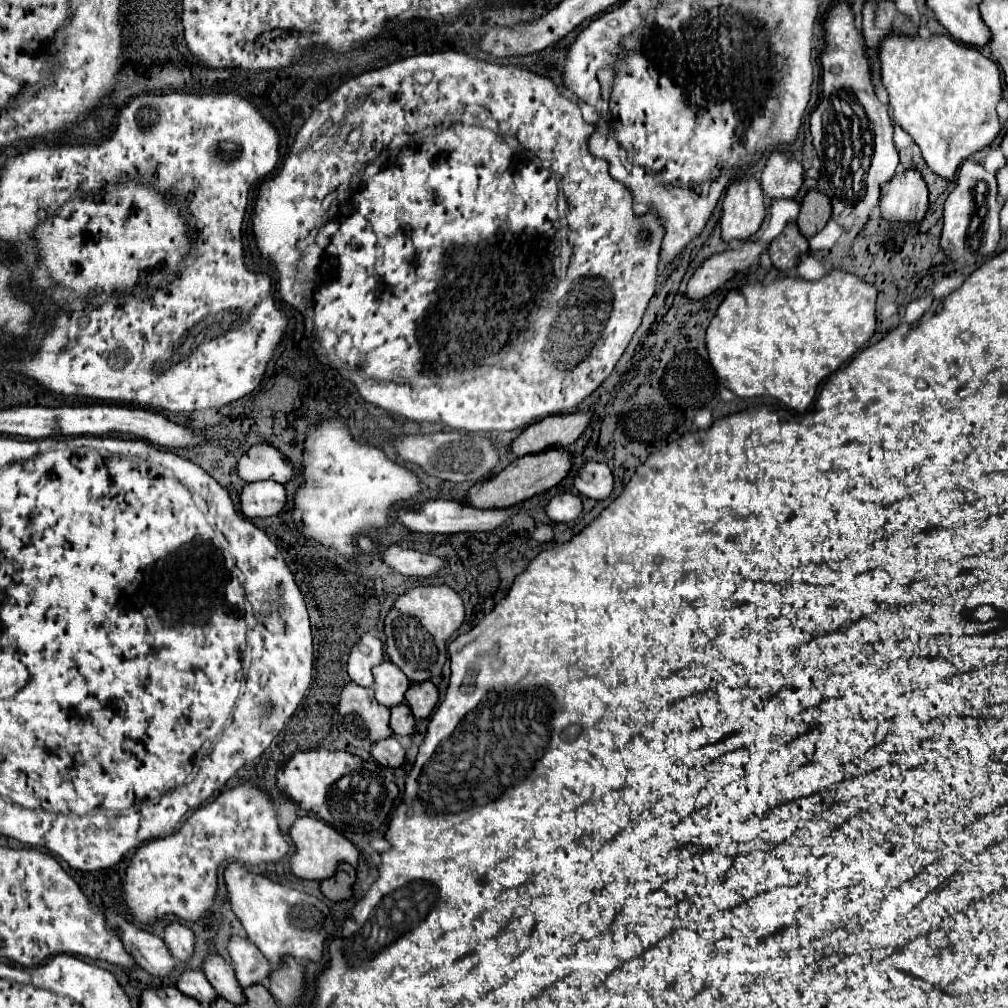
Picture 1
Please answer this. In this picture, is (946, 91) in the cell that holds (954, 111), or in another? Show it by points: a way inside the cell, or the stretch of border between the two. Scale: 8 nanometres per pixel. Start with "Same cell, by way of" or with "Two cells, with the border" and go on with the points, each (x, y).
Same cell, by way of (950, 101)

